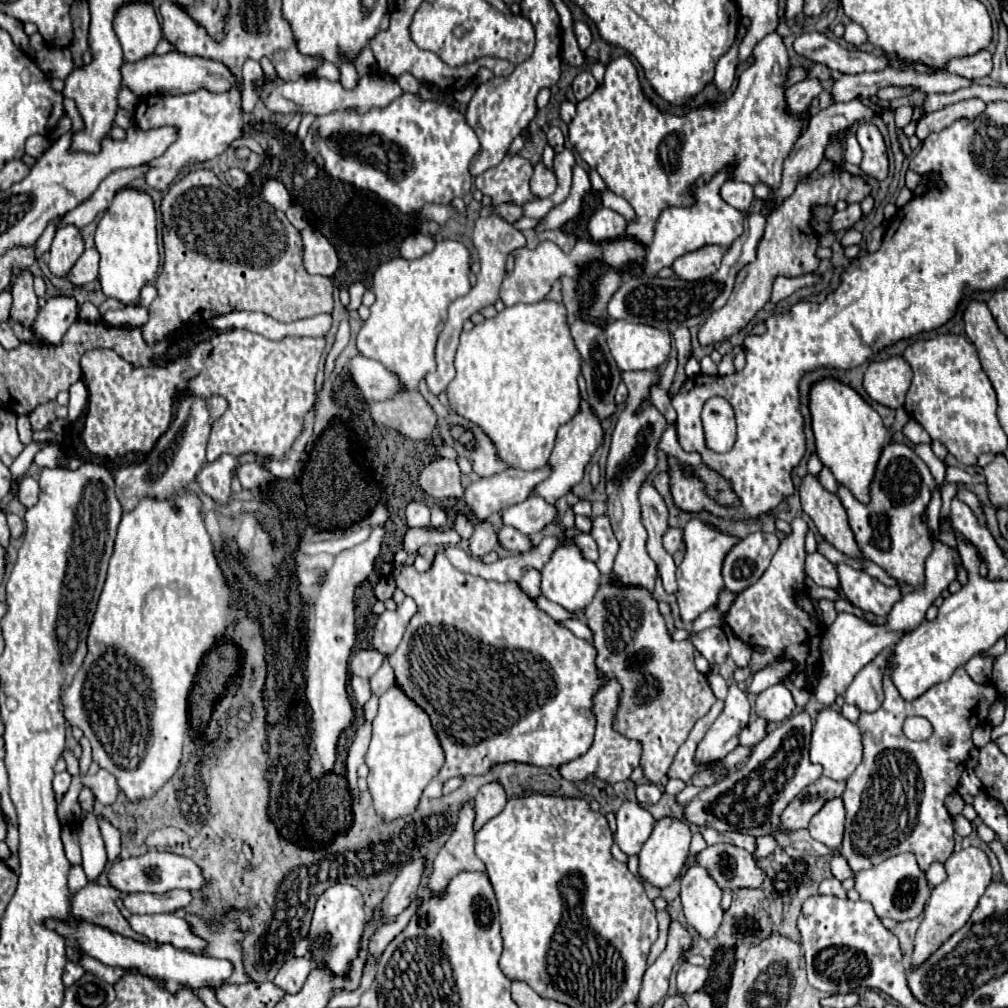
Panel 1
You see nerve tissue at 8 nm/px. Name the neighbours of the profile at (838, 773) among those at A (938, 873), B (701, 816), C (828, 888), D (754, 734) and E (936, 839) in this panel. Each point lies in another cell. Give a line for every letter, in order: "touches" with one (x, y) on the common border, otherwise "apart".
A: apart
B: touches (808, 753)
C: apart
D: apart
E: touches (862, 751)

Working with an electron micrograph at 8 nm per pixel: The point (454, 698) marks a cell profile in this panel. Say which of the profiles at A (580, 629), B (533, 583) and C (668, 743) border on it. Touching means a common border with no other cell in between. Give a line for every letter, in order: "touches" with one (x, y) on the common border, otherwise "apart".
A: touches (573, 632)
B: touches (524, 592)
C: touches (595, 662)

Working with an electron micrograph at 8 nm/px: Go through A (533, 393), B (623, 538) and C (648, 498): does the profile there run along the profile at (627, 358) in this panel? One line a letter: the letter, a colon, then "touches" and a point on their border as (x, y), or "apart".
A: apart
B: touches (639, 370)
C: apart

